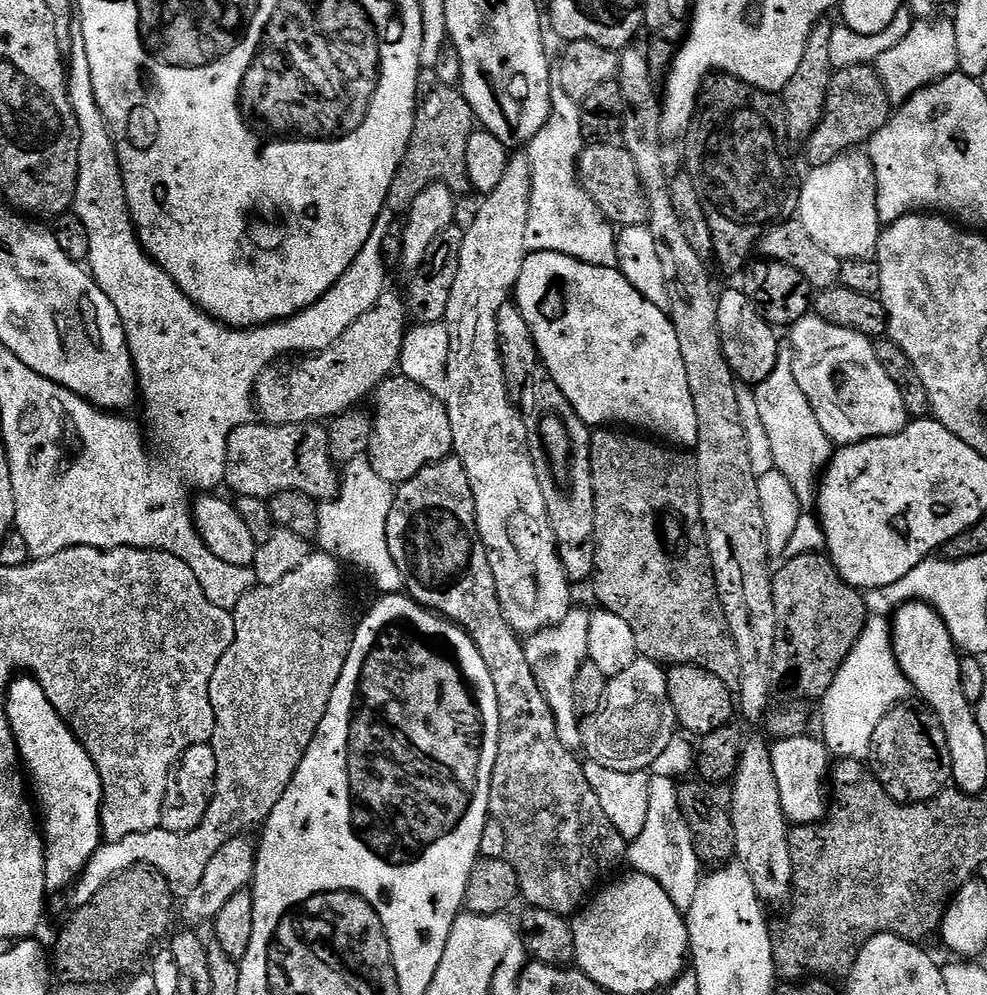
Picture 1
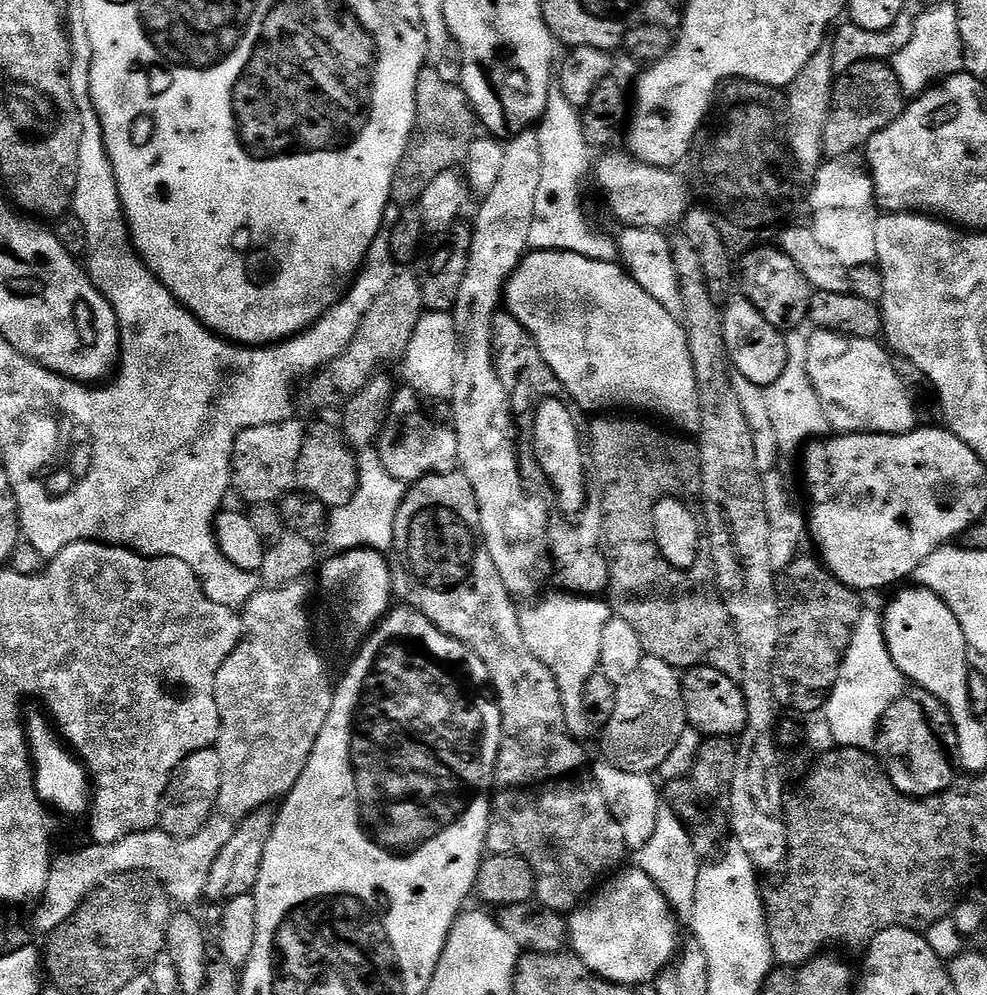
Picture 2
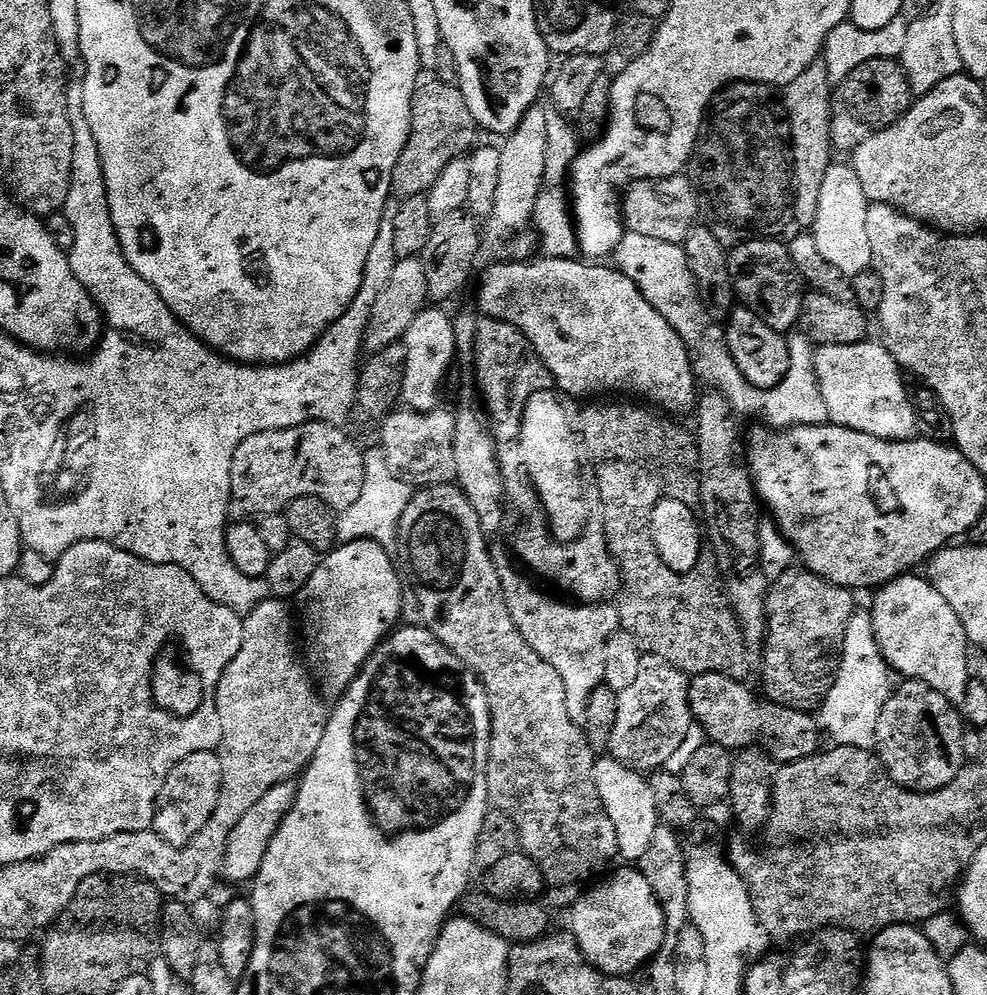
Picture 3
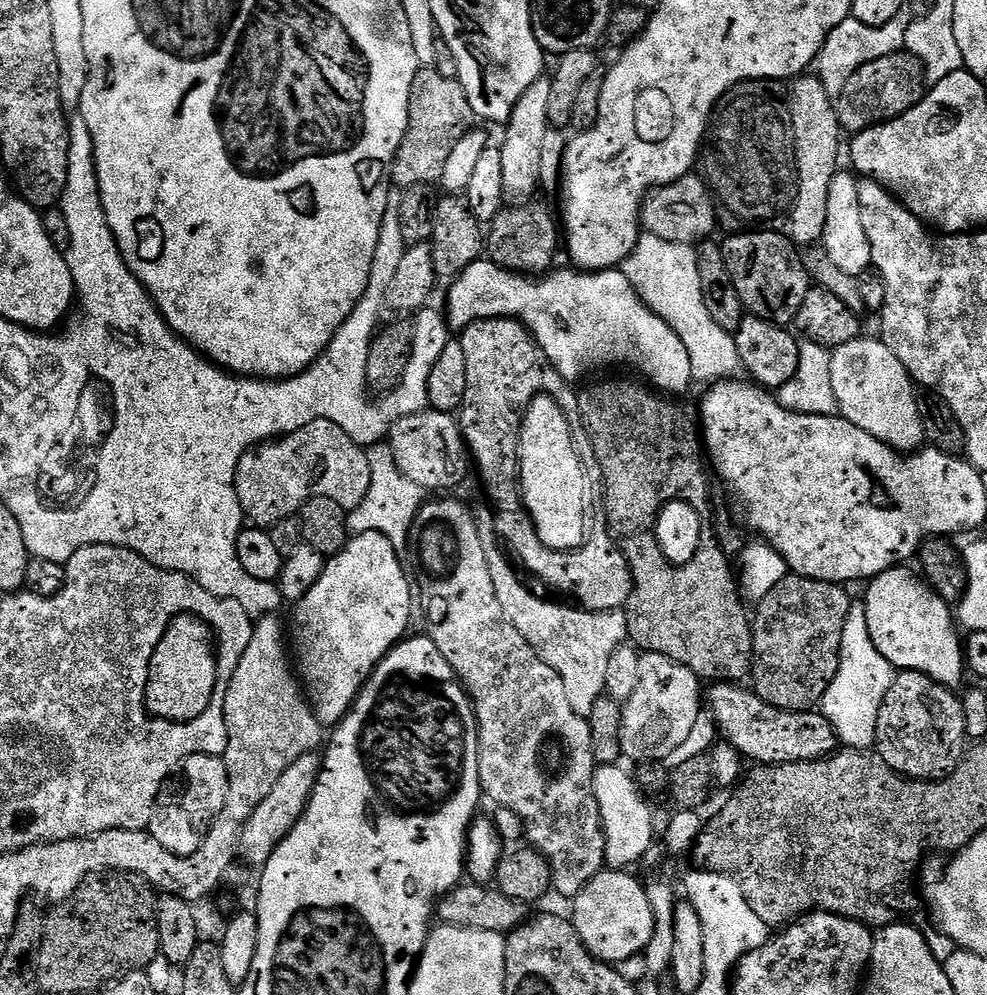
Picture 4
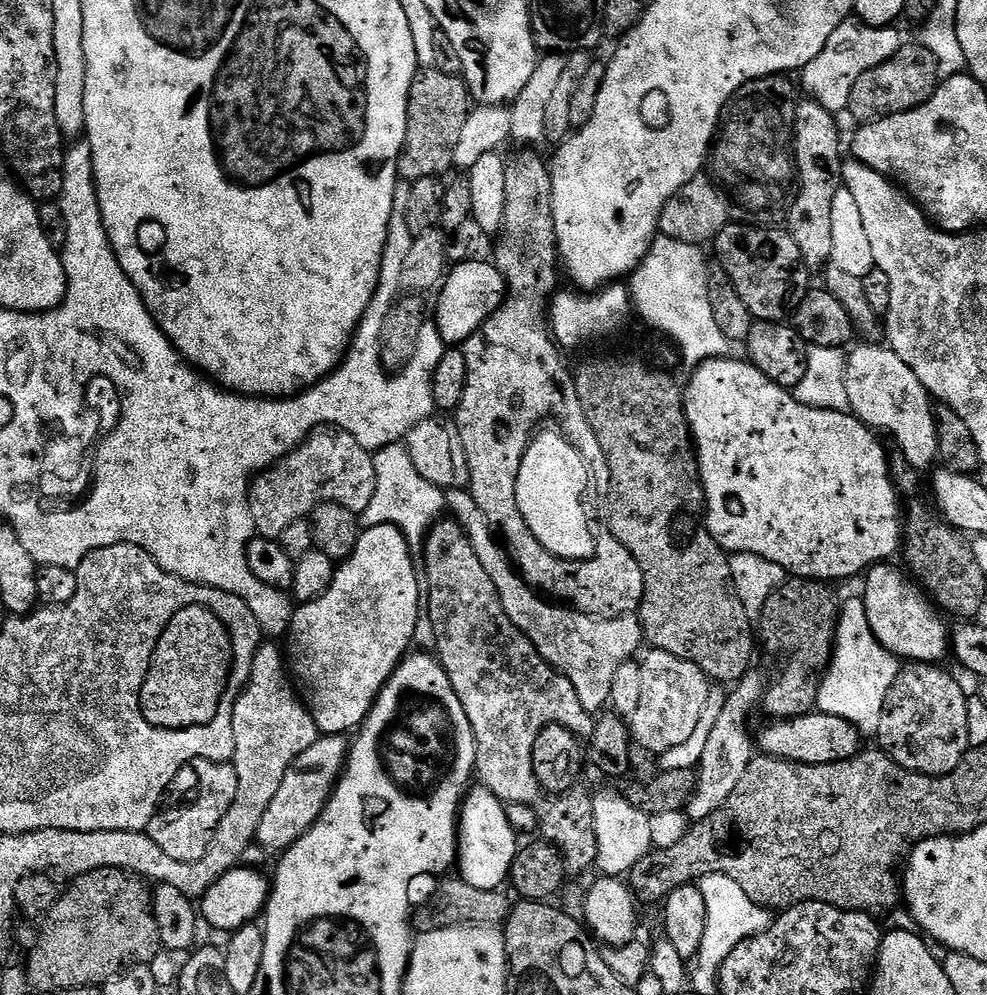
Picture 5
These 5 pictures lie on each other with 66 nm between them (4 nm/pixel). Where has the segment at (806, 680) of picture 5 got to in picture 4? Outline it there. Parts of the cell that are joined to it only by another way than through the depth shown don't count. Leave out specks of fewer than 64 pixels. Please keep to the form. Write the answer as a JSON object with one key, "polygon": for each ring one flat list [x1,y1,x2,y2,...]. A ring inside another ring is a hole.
{"polygon":[[789,574,758,601,754,608,752,621,752,670,751,683,756,695,770,706,778,706,787,712,811,712,819,709,824,703,824,695,834,682,840,665,840,647,842,630,850,614,854,600,848,597,847,587,831,584,825,580,815,580,805,576]]}

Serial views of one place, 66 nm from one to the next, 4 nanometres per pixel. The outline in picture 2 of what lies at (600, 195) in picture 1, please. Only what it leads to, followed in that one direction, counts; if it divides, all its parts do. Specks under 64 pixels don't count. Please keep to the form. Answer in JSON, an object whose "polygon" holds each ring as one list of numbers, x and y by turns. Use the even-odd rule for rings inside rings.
{"polygon":[[604,154,601,156,604,156,601,158,600,161,598,159,595,161,594,164,594,176,596,172,596,184,598,187,600,187,600,192,602,195,604,195,604,200,606,203,608,203,608,208,610,211,613,212,614,215,617,216,618,219,621,220,621,225,623,225,624,228,655,228,657,230,669,230,668,228,672,228,681,223,683,221,685,213,688,212,688,209,690,207,690,201,688,201,688,188,689,185,686,183,684,185,684,180,682,177,679,176,678,173,676,173,676,170,669,170,667,168,655,168,652,164,642,164,638,160,634,158,627,158,628,160,623,160,620,156,608,156,612,154]]}

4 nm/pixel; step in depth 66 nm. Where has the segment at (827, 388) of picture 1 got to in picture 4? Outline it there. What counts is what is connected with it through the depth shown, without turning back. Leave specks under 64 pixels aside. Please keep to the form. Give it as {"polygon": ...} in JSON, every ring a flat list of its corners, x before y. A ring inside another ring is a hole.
{"polygon":[[861,338,854,342,846,342,846,346,838,346,832,352,830,376,834,382,834,396,838,398,839,415,854,422,858,430,866,430,866,434,878,438,901,454,911,454,925,443,922,407,920,408,919,402,916,401,917,385,908,375,906,366,902,366,900,359,888,349,883,339]]}

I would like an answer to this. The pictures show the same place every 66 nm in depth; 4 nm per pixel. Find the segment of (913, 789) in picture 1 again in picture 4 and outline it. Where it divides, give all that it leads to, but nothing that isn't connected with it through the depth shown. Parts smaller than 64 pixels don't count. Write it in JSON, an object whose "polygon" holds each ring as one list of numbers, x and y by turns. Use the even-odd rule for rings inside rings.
{"polygon":[[901,671,893,679,878,714,875,751,909,780,944,780,966,755,969,743,963,699,953,689,918,671]]}

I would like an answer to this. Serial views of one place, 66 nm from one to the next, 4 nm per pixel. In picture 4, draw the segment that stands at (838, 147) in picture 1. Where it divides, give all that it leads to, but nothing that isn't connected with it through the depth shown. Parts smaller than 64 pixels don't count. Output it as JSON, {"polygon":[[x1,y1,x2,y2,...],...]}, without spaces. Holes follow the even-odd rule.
{"polygon":[[907,50,878,58,874,62,866,62,866,66,859,68,850,82,846,82,838,97,841,129,845,133,855,134,886,124,918,106,918,102,924,100,925,91,924,67,920,65,920,59]]}

